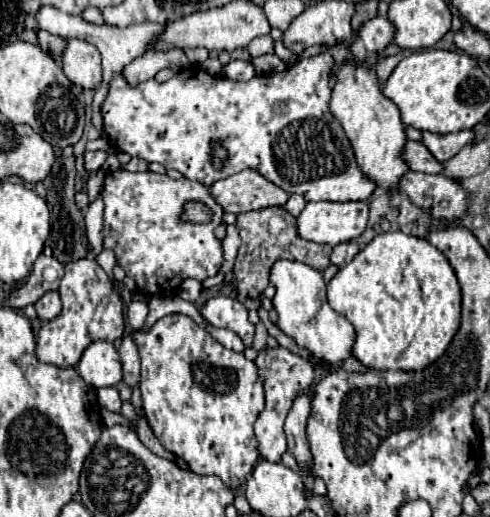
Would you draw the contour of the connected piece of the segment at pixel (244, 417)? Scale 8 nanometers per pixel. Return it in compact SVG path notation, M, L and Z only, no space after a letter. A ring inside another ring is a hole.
M173 313L157 319L149 331L133 331L133 341L141 357L141 397L145 417L159 439L159 443L189 463L197 475L217 475L229 489L237 489L245 483L255 463L259 461L257 439L253 423L265 407L263 385L253 361L243 353L225 349L205 329L201 329L191 317Z

